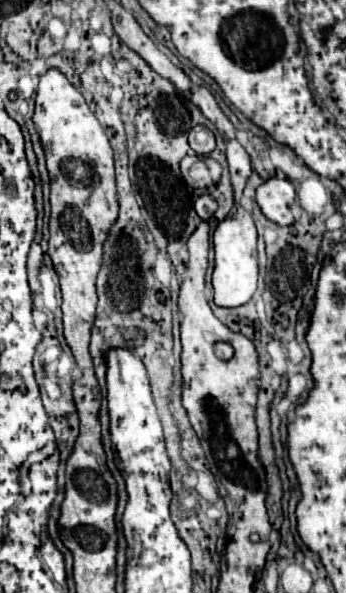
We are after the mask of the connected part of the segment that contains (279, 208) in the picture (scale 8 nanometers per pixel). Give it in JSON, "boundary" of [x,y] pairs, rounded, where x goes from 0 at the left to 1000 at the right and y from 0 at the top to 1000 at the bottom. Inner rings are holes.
{"boundary":[[[783,300],[760,307],[743,317],[743,344],[766,368],[806,381],[841,381],[853,374],[847,368],[847,347],[853,341],[853,317],[824,300]]]}

